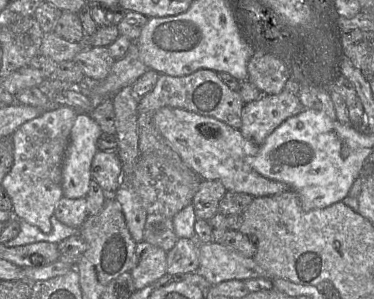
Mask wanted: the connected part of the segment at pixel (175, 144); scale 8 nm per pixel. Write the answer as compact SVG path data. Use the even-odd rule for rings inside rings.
M168 106L160 108L155 113L153 121L158 132L179 154L182 161L194 170L203 180L220 181L227 191L246 193L253 198L273 196L291 190L285 183L268 179L249 166L249 159L259 152L261 145L256 145L247 140L243 137L239 129L235 129L210 116L203 116L192 111Z

